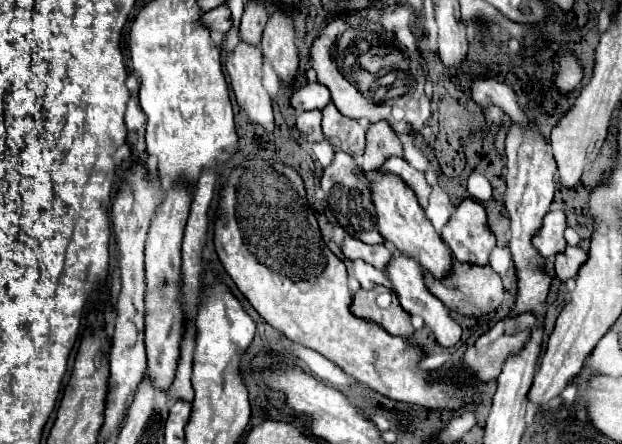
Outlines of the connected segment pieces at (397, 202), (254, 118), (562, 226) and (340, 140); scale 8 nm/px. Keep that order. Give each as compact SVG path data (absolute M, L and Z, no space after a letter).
M368 174L372 178L372 198L378 214L378 230L384 238L384 242L390 242L396 252L414 258L430 278L442 282L446 276L450 276L450 270L454 268L454 256L452 250L448 250L448 244L442 240L442 236L434 230L430 220L424 216L422 206L418 204L416 194L396 176L396 174Z
M238 44L238 50L226 58L226 70L236 94L236 102L248 116L248 122L274 132L274 114L268 92L262 86L262 52L256 46Z
M552 210L544 216L542 228L534 234L532 244L534 248L544 256L554 256L566 248L564 240L564 230L566 230L566 216L562 210Z
M334 104L326 106L322 112L322 130L326 140L334 150L344 150L352 156L362 156L364 152L364 128L354 118L348 118L336 110Z

